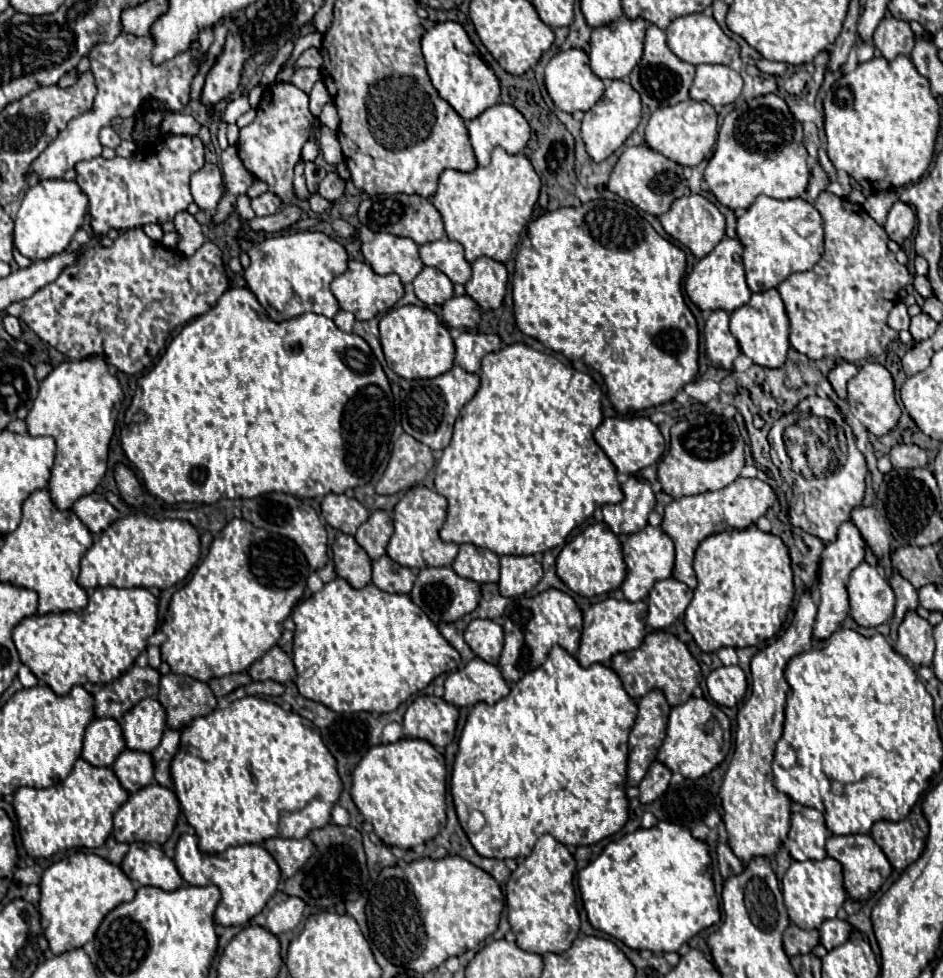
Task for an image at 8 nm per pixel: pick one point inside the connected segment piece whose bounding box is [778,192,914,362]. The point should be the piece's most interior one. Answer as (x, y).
(839, 308)

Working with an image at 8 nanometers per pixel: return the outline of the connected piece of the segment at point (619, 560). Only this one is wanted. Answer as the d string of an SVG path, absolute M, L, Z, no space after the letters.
M604 522L590 524L562 548L556 558L556 574L572 592L584 598L594 598L610 590L618 590L626 576L626 564L618 536Z

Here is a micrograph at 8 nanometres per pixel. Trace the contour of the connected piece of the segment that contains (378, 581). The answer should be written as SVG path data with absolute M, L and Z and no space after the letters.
M382 556L380 560L372 562L372 584L384 592L408 594L414 580L416 574L410 568L396 564L388 556Z

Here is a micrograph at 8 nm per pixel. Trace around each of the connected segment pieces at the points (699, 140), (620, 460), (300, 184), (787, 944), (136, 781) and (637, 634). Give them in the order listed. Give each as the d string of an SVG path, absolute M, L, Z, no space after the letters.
M690 98L676 106L658 108L650 116L646 126L646 144L680 166L696 166L704 158L710 158L712 148L716 144L716 136L718 136L718 122L714 108L708 106L706 102L694 102Z
M644 416L606 418L600 428L596 428L594 440L622 474L636 474L638 470L656 464L666 450L664 436L660 434L658 426Z
M300 162L296 166L296 172L294 172L294 192L296 192L298 200L308 200L310 198L310 192L306 188L306 180L304 180L304 162Z
M790 924L784 932L784 950L790 958L812 952L812 948L816 944L818 944L818 930L802 930L802 928Z
M124 750L116 762L112 764L114 774L118 776L122 788L130 794L138 792L140 788L148 786L154 782L154 766L152 766L152 756L146 752L134 752L134 750Z
M606 598L596 602L584 612L584 630L580 640L580 650L576 654L582 668L592 664L610 662L618 652L636 650L644 636L646 636L646 604L644 602L628 602L628 600L614 600Z

